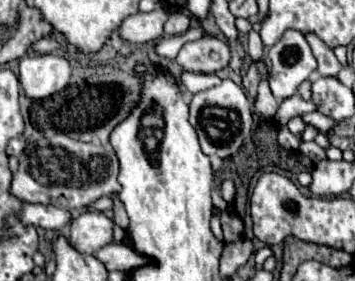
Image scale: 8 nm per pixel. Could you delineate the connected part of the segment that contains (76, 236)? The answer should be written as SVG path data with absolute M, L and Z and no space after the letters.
M88 211L70 223L70 245L80 253L94 255L104 245L112 243L112 219L100 211Z

